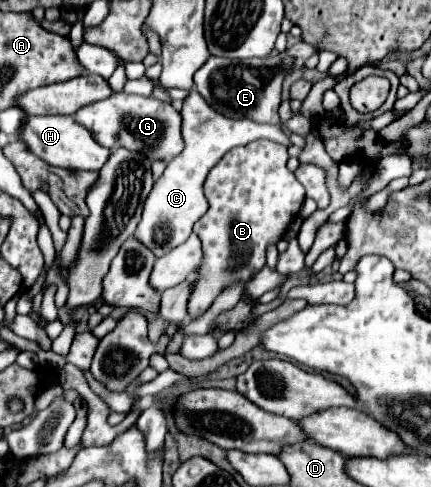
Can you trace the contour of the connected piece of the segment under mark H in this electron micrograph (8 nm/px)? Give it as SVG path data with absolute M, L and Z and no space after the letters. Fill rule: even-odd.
M27 116L19 130L19 140L25 142L27 150L51 166L61 166L69 170L99 170L107 162L107 148L99 146L83 126L75 126L69 116Z

